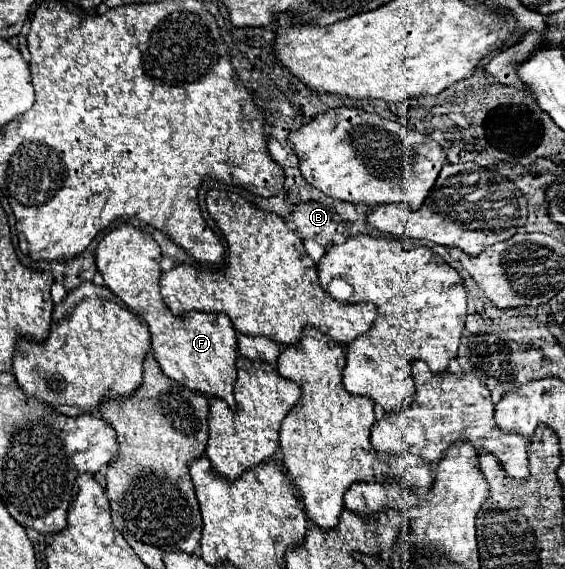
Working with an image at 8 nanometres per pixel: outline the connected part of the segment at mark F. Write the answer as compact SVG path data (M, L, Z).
M119 224L103 236L95 250L95 262L111 292L123 300L127 308L133 308L151 330L151 350L161 370L175 382L197 390L205 396L219 396L231 408L237 408L233 398L235 386L235 356L237 356L237 332L229 316L219 312L185 312L181 316L171 314L161 292L161 248L141 228L131 224Z

